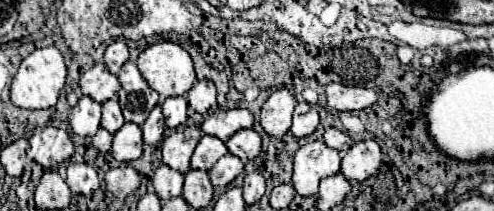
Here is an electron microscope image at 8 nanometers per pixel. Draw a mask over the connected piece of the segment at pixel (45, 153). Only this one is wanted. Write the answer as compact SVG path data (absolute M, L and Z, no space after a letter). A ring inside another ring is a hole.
M45 127L43 131L37 131L29 139L29 145L31 147L27 155L49 169L57 167L73 155L73 141L69 139L69 133L57 127Z

